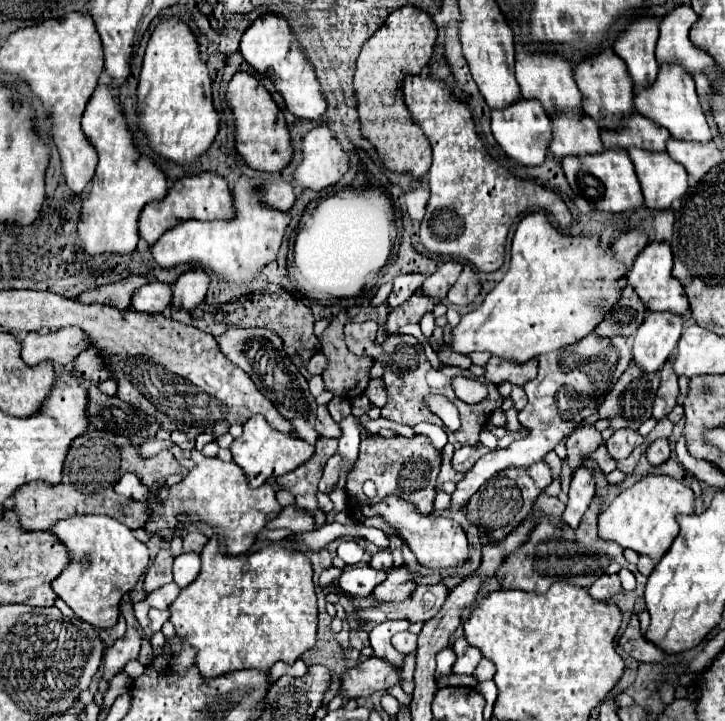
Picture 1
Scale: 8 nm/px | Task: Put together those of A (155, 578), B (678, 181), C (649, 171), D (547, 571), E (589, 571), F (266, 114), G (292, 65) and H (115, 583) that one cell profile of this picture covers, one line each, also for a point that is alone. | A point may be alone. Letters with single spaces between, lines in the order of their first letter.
A
B C
D E
F
G
H

